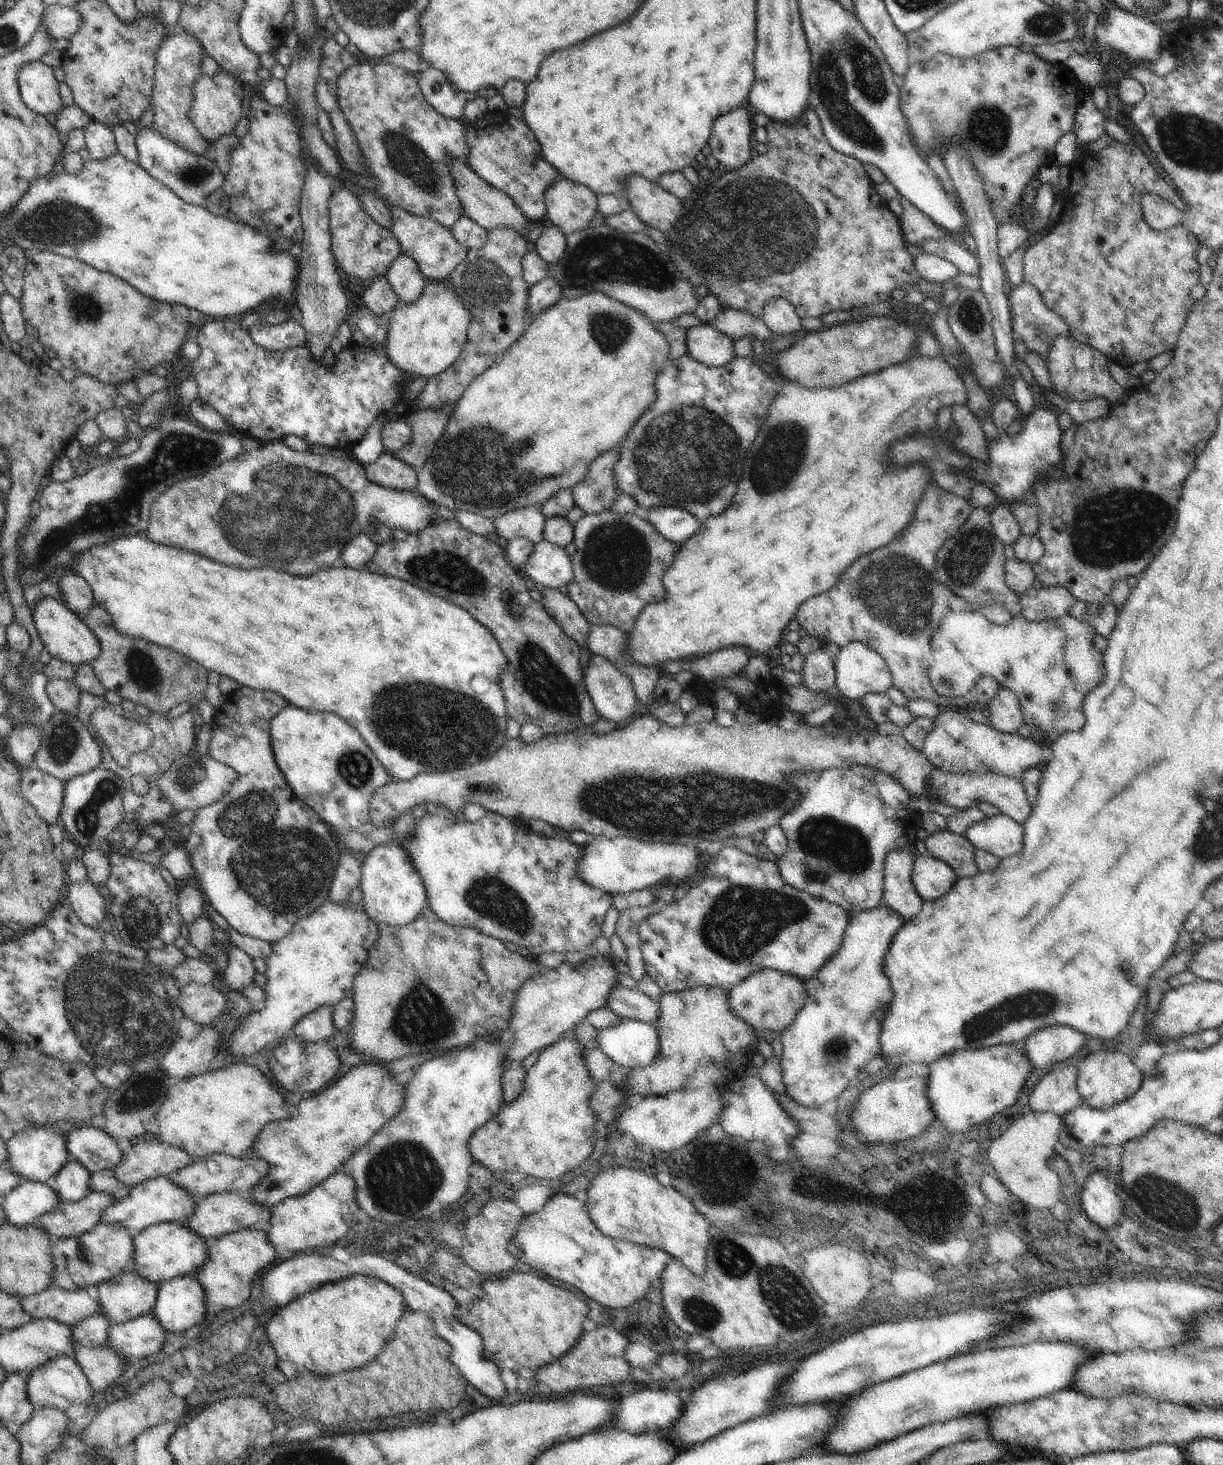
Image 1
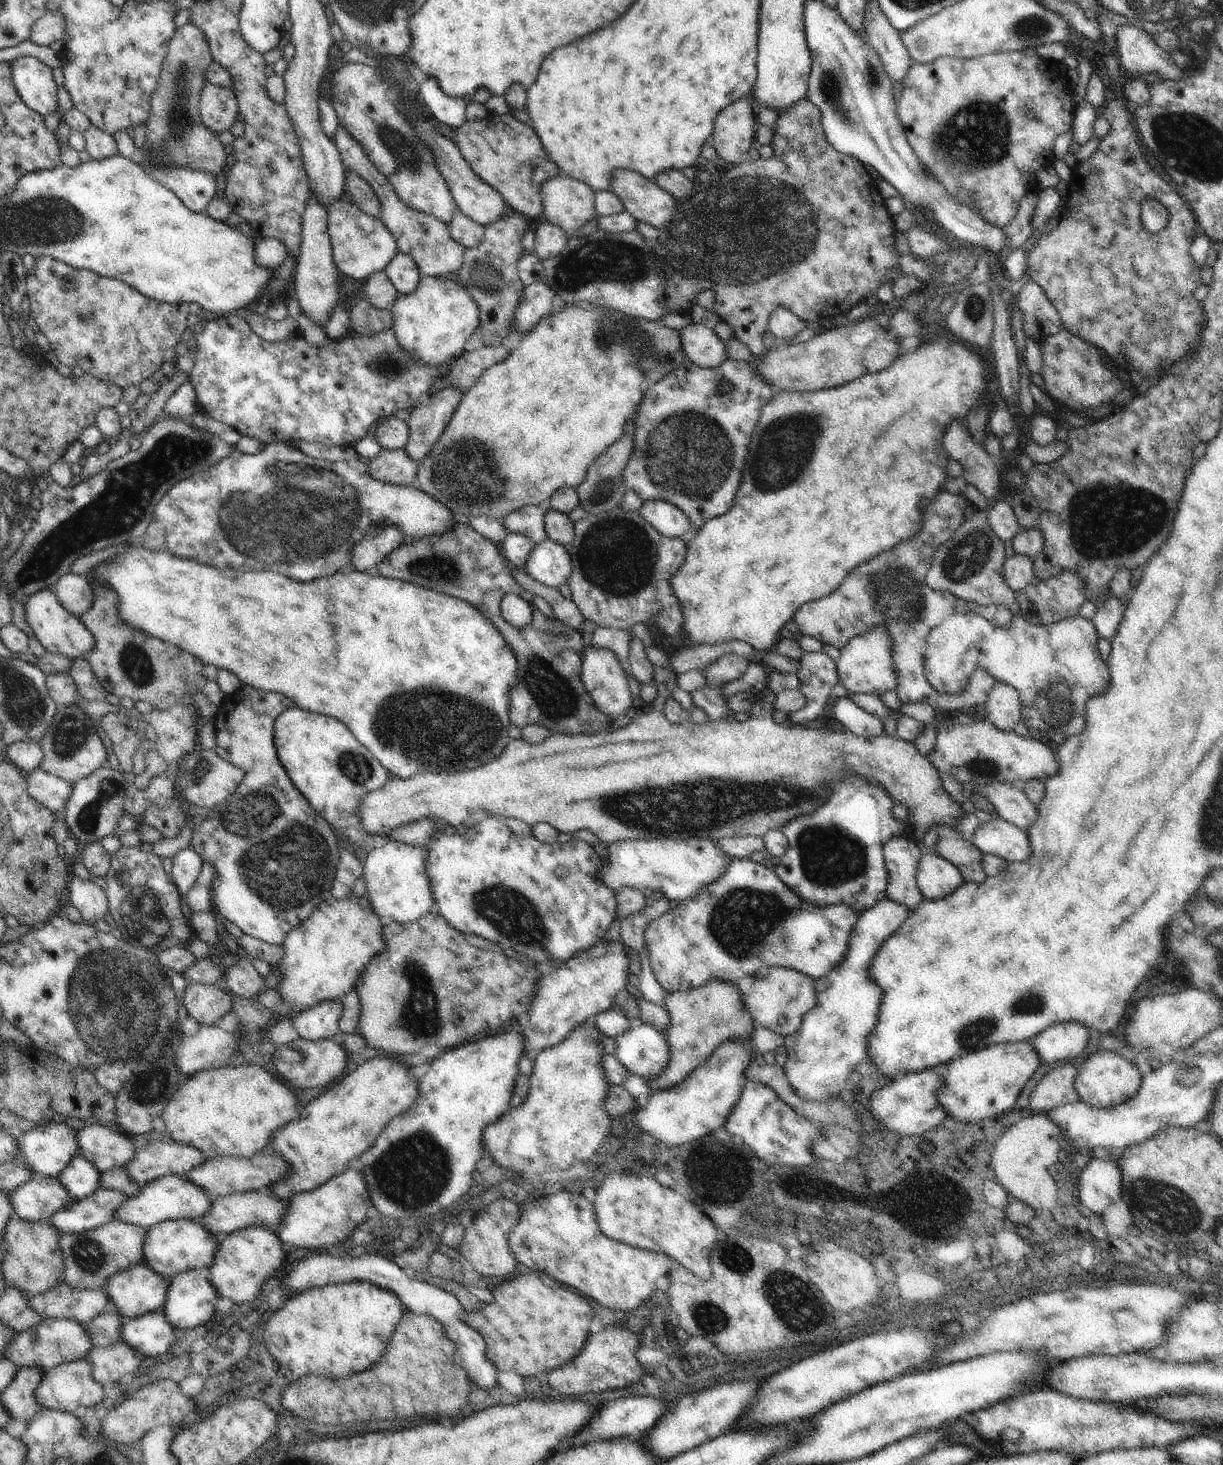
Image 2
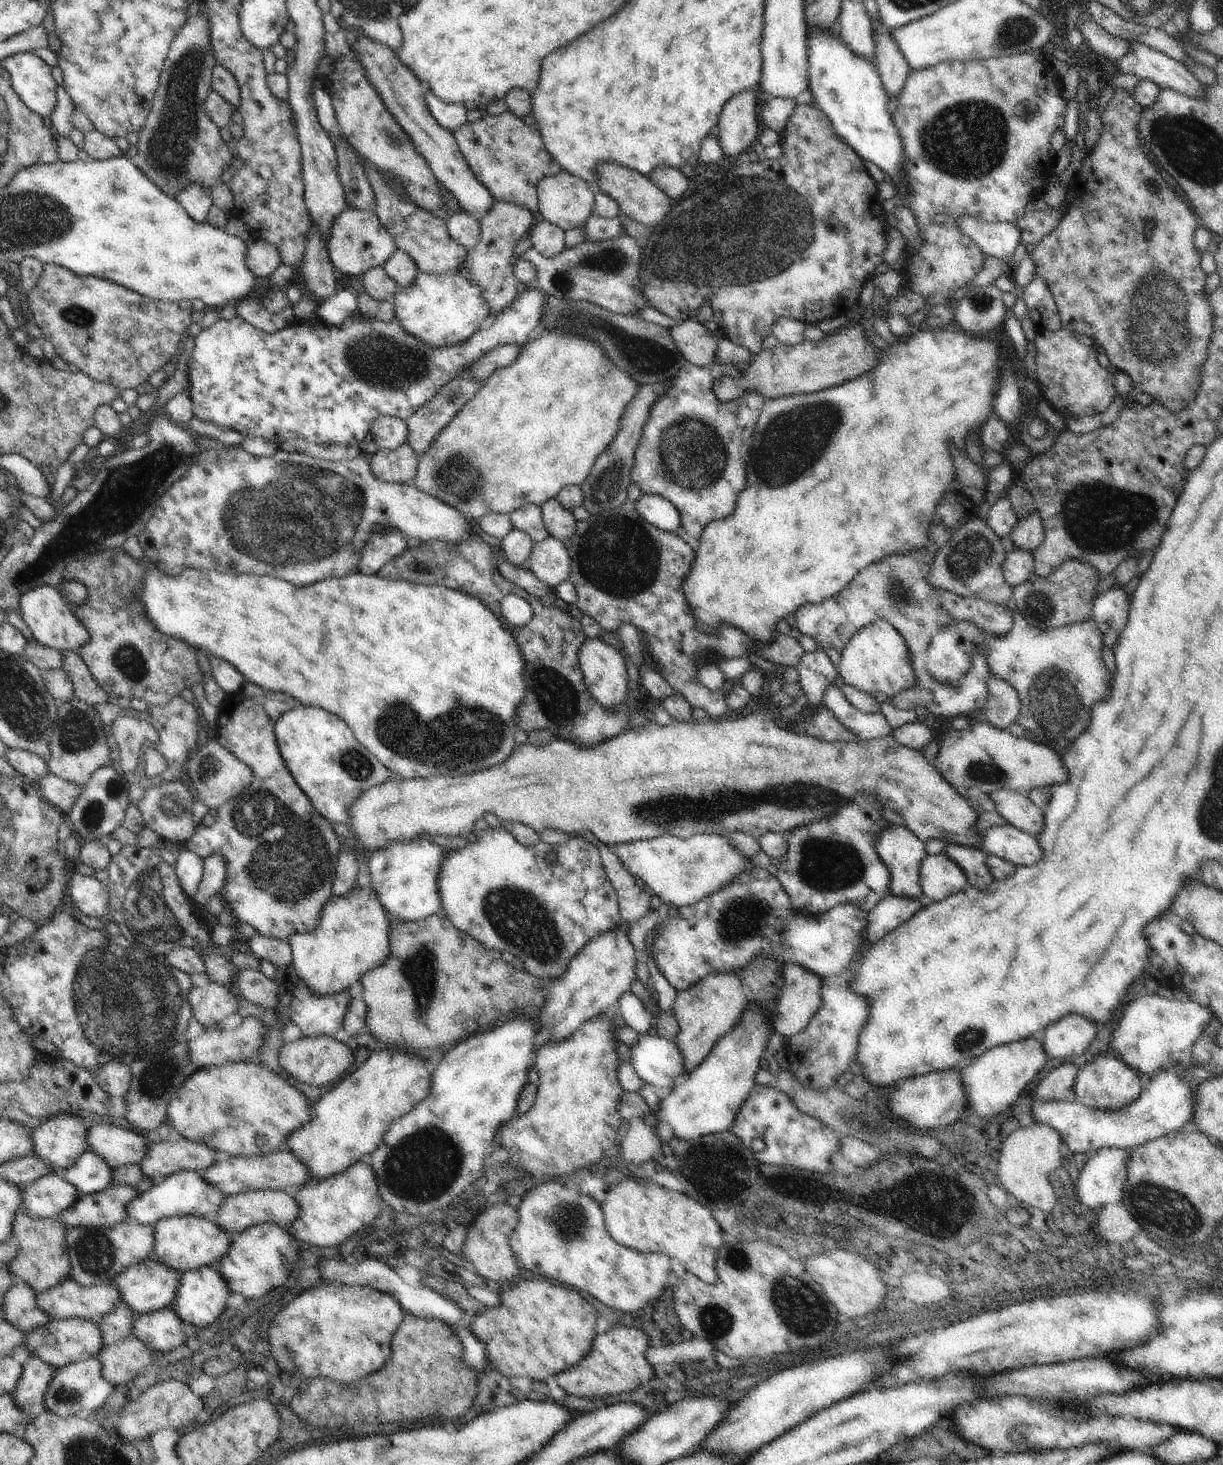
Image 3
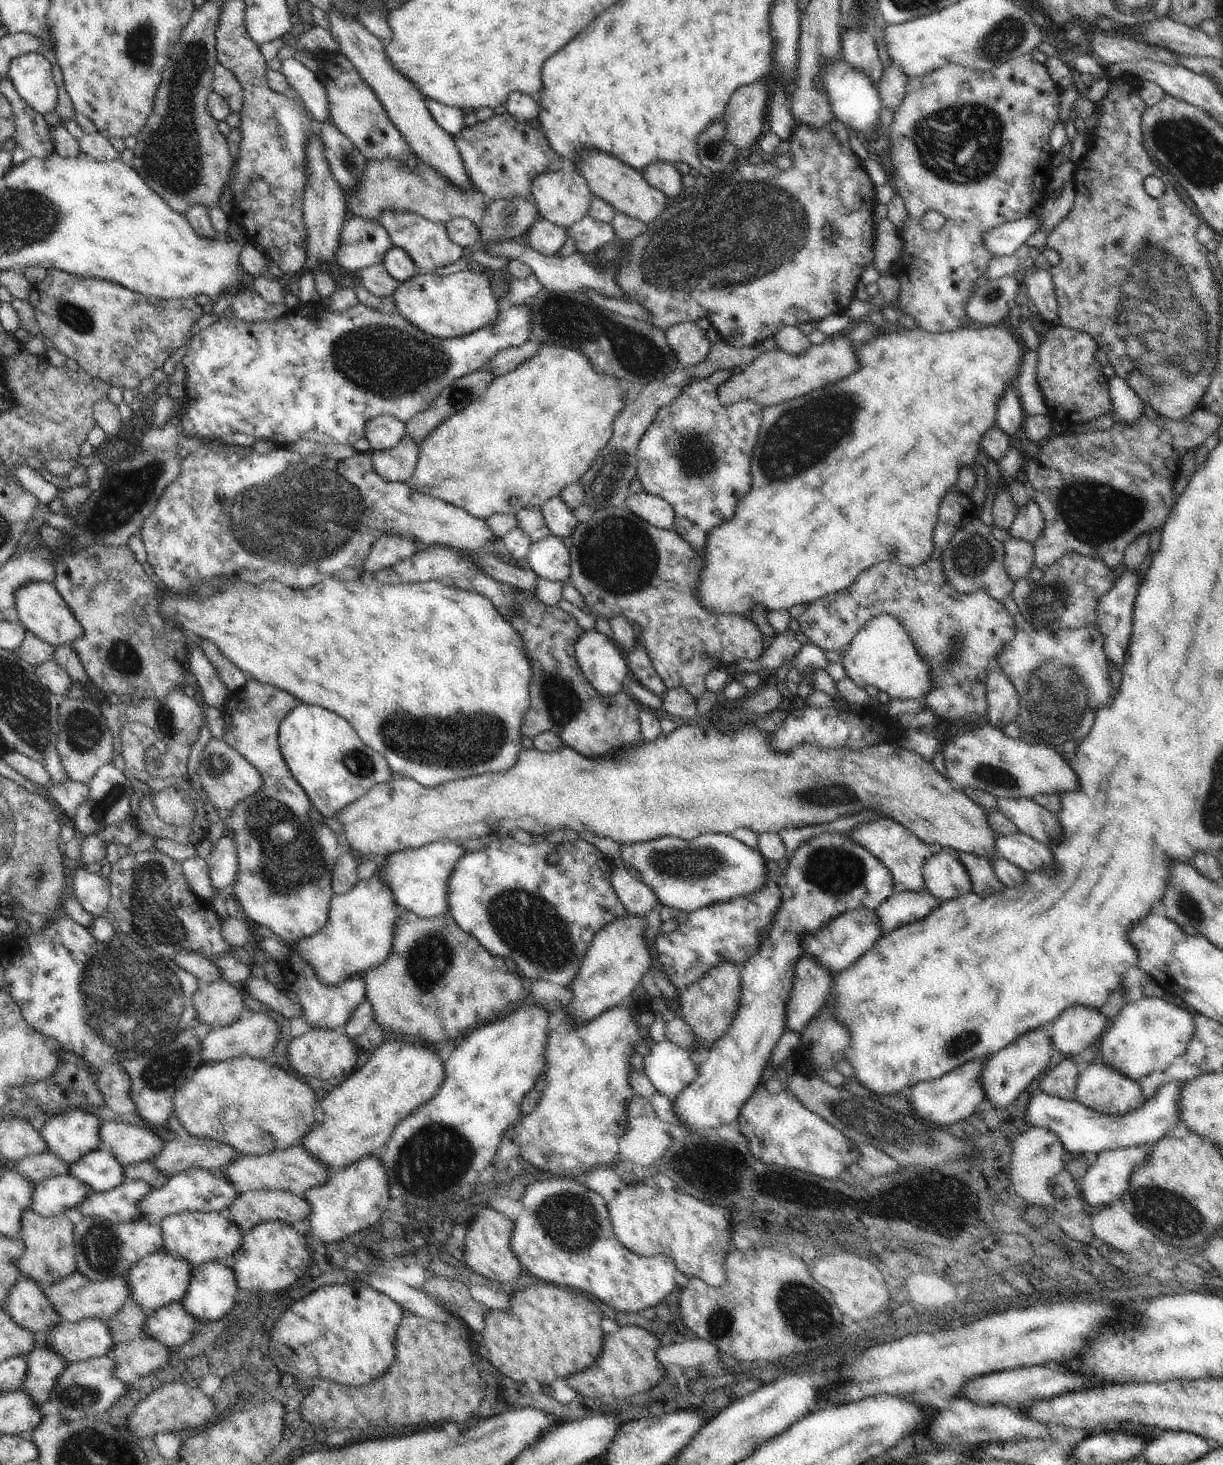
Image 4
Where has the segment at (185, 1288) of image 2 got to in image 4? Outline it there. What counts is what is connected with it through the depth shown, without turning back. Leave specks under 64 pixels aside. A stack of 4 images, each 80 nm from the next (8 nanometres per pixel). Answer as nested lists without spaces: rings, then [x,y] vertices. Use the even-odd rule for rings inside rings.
[[[210,1261],[194,1268],[182,1302],[199,1322],[214,1322],[232,1310],[236,1292],[238,1285],[233,1268],[221,1261]]]

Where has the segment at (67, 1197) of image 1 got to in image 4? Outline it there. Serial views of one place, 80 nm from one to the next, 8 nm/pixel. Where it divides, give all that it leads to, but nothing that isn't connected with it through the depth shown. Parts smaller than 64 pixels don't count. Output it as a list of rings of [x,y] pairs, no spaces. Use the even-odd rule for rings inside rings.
[[[98,1148],[71,1166],[71,1174],[94,1191],[109,1191],[126,1181],[123,1167],[108,1148]]]

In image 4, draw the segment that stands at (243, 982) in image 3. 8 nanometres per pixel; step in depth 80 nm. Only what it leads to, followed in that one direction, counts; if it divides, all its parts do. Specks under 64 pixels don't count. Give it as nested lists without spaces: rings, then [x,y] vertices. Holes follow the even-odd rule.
[[[250,977],[242,987],[251,995],[254,995],[260,1003],[265,1004],[268,1008],[275,1010],[289,1020],[303,1016],[301,1004],[290,1000],[282,989],[277,988],[267,978],[257,979]]]

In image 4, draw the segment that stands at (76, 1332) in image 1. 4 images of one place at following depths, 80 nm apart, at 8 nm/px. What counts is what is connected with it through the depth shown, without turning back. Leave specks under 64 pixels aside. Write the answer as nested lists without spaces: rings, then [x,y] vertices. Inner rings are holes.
[[[132,1298],[117,1312],[107,1325],[116,1344],[129,1343],[144,1336],[145,1322],[148,1318],[144,1309]]]

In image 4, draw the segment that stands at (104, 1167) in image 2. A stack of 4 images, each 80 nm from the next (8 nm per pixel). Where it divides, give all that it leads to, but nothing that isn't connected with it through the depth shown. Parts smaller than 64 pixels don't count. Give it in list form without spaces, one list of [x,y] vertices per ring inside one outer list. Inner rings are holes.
[[[106,1121],[101,1126],[101,1142],[102,1147],[110,1149],[125,1167],[132,1163],[154,1161],[166,1141],[156,1133],[154,1127]]]

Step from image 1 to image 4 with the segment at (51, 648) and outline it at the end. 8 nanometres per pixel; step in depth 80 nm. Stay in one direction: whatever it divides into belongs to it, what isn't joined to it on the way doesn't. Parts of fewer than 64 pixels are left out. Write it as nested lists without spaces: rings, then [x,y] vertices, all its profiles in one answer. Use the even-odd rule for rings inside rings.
[[[32,581],[22,585],[15,592],[15,607],[19,621],[25,628],[54,648],[79,639],[84,634],[82,625],[76,620],[68,603],[51,582]]]

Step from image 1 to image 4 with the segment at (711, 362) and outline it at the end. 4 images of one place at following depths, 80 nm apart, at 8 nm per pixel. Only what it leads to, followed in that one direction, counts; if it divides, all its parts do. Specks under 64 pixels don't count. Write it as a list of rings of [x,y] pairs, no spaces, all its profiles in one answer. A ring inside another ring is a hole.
[[[688,321],[672,325],[665,331],[666,342],[676,352],[678,363],[683,367],[700,364],[710,352],[706,333],[696,323]]]

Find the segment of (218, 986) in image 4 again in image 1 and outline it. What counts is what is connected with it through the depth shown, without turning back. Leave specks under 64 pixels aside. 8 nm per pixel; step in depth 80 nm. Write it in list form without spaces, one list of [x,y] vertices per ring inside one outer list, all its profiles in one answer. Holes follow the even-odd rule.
[[[188,983],[180,989],[177,1005],[186,1017],[203,1026],[210,1027],[229,1008],[229,1000],[212,984]]]

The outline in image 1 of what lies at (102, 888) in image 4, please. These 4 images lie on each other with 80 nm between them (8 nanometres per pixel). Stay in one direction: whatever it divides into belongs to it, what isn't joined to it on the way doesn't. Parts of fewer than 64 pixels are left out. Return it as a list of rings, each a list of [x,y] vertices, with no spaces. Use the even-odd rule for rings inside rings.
[[[92,881],[72,883],[68,902],[75,915],[88,926],[98,927],[100,921],[109,918],[108,903]]]

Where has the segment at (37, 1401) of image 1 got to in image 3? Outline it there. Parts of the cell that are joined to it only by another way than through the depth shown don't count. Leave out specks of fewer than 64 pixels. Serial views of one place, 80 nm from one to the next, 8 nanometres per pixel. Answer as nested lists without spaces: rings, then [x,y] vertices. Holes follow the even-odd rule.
[[[100,1357],[70,1363],[57,1368],[45,1394],[45,1408],[62,1418],[77,1415],[81,1410],[93,1415],[99,1412],[99,1408],[110,1398],[115,1388],[114,1383],[103,1377],[103,1362]]]

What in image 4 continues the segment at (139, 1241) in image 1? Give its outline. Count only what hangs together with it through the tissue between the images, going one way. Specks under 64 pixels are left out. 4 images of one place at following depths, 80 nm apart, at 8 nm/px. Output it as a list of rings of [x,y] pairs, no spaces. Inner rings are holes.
[[[186,1211],[163,1218],[159,1225],[163,1234],[163,1248],[169,1255],[187,1260],[194,1268],[210,1261],[236,1254],[243,1243],[240,1227],[225,1212]]]

